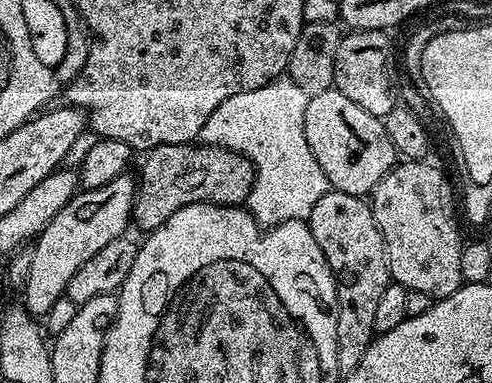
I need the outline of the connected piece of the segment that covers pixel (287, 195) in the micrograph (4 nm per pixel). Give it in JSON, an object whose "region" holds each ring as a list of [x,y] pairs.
{"region":[[[283,76],[272,79],[260,88],[228,96],[228,100],[224,100],[224,104],[220,104],[208,120],[204,120],[200,138],[205,145],[228,148],[244,155],[254,166],[248,209],[255,222],[263,228],[278,226],[281,222],[309,219],[312,208],[316,208],[316,200],[330,191],[328,176],[324,176],[324,168],[316,164],[316,156],[312,156],[312,148],[308,148],[308,136],[304,136],[304,112],[308,112],[309,103],[310,95],[304,92],[304,88],[297,86],[289,76]]]}

